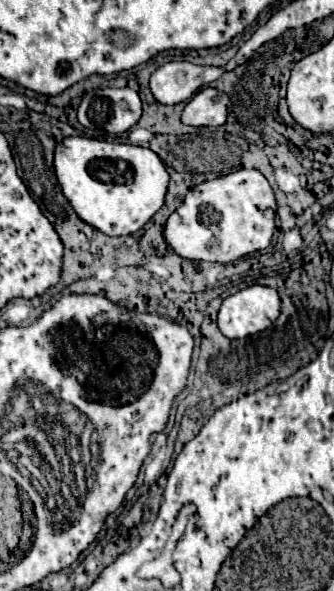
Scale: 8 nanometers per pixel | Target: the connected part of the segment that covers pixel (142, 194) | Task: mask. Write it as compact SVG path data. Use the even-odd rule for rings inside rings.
M64 138L56 146L54 170L58 184L76 214L108 236L138 232L162 206L170 176L150 148L94 138Z

